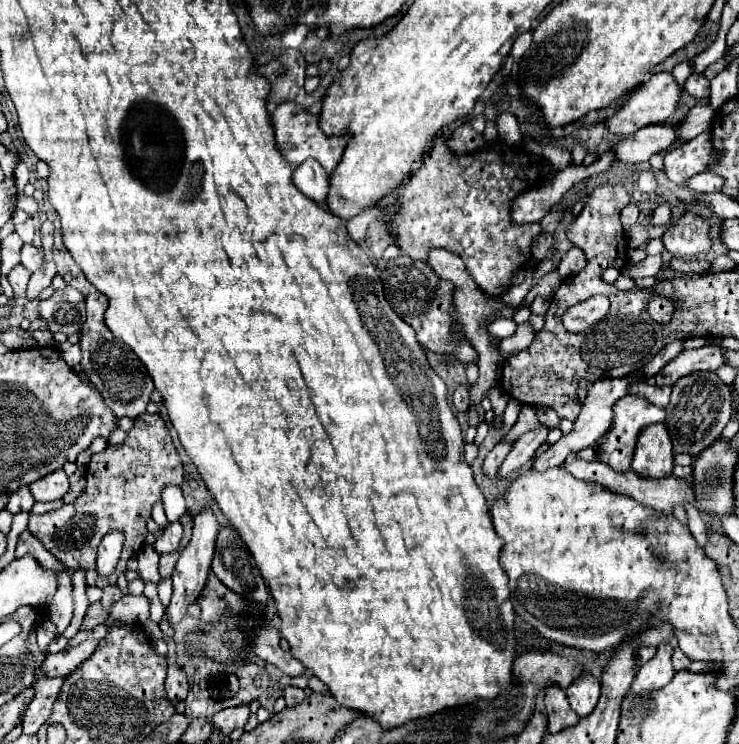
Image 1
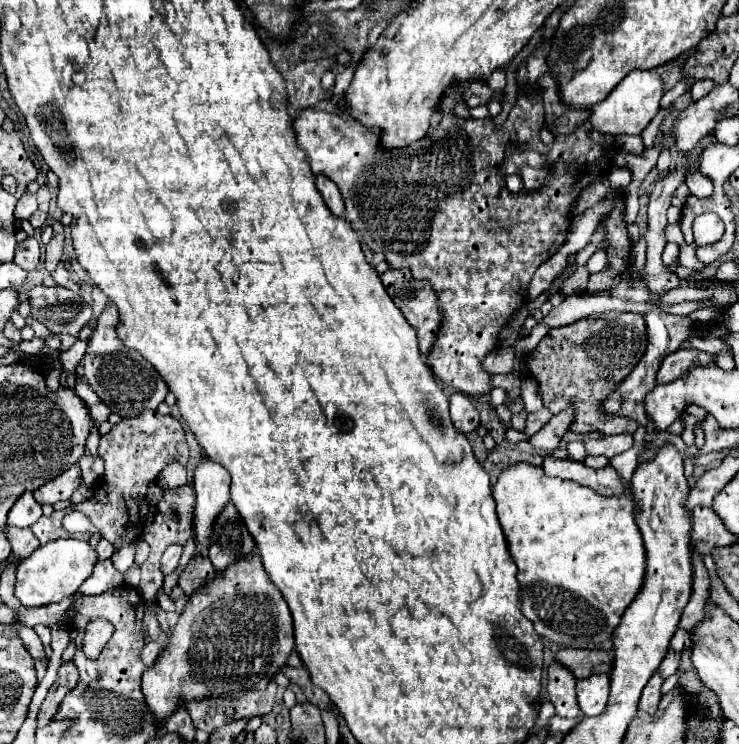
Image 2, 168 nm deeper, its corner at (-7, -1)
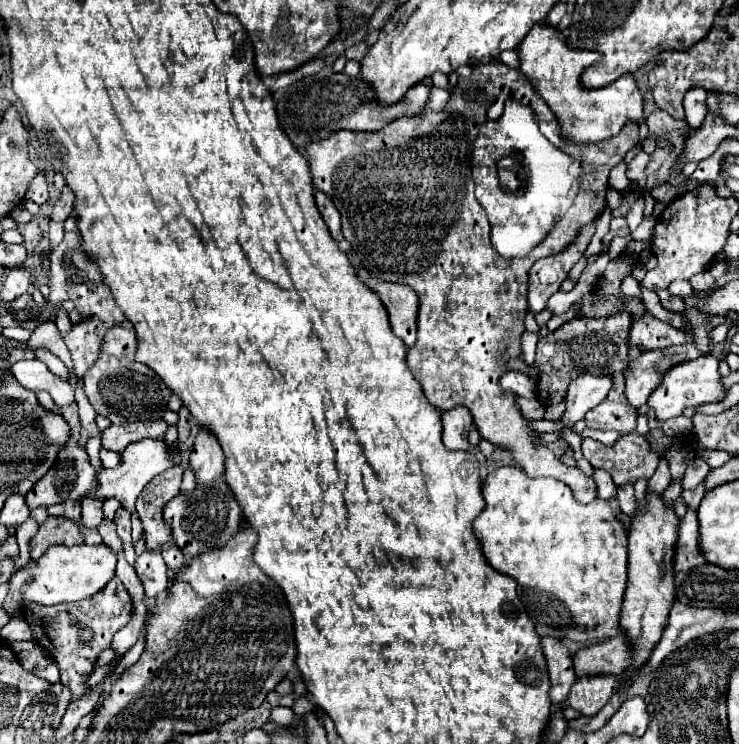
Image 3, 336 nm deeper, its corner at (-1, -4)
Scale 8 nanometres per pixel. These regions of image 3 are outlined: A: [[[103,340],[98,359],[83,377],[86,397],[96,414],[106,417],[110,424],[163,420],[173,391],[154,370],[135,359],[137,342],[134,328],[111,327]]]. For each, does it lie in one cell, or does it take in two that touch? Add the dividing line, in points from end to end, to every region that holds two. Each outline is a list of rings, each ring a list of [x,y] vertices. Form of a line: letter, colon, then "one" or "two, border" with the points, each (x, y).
A: one

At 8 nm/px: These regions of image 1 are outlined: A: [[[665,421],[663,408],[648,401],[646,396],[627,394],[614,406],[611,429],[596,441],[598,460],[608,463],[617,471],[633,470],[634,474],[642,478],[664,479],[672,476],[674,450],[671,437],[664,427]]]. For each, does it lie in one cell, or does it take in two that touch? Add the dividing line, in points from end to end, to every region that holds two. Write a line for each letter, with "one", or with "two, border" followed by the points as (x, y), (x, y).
A: two, border (663, 424), (658, 422), (652, 423), (638, 435), (630, 463), (631, 469)

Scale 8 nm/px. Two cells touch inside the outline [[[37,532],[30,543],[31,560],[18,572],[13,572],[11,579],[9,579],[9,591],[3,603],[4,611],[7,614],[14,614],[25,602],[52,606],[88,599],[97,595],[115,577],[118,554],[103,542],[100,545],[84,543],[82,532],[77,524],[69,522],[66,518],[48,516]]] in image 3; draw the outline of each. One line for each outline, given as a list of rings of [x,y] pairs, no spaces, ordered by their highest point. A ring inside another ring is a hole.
[[[48,516],[37,532],[30,543],[31,561],[38,561],[51,546],[73,546],[84,541],[77,524],[62,517]]]
[[[83,542],[73,546],[51,546],[38,561],[30,560],[18,572],[13,572],[3,603],[4,611],[9,615],[14,614],[25,602],[52,606],[93,597],[115,577],[118,558],[118,554],[103,542],[100,545]]]

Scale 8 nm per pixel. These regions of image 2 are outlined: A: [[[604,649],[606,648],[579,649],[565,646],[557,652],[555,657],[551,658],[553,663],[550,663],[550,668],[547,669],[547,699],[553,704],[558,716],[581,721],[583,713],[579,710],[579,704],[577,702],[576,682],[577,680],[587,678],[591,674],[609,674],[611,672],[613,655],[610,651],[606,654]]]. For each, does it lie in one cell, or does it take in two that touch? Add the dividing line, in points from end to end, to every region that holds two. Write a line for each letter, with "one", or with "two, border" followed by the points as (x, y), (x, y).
A: two, border (553, 662), (561, 663), (576, 680)

